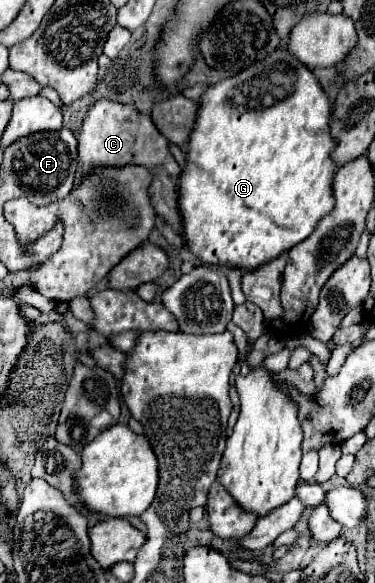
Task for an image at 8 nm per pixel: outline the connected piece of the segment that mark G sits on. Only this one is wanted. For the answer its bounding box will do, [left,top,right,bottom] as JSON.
[180,48,336,270]

